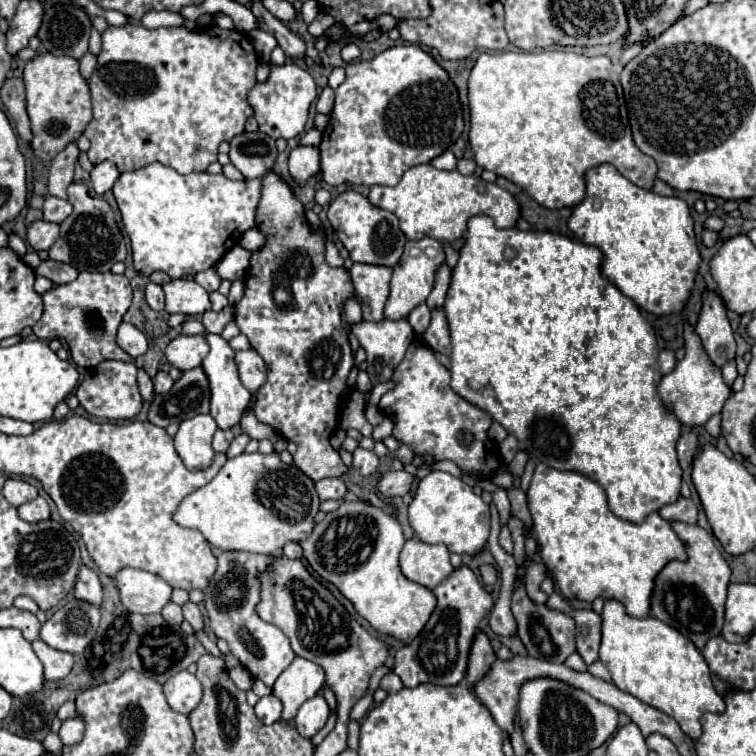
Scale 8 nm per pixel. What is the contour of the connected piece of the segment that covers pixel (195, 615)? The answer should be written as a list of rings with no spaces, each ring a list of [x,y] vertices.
[[[186,602],[182,606],[182,612],[184,612],[184,620],[188,620],[192,624],[194,630],[202,630],[204,624],[202,624],[202,614],[198,610],[198,606],[194,602]]]

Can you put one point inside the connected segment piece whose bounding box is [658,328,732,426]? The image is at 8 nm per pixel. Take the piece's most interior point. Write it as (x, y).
(694, 390)

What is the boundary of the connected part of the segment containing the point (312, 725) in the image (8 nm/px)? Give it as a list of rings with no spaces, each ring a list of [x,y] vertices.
[[[316,694],[314,698],[306,700],[300,706],[300,710],[298,710],[296,718],[294,718],[298,734],[304,736],[304,738],[316,736],[316,732],[326,724],[328,716],[330,716],[330,710],[328,710],[328,704],[326,704],[324,696]]]

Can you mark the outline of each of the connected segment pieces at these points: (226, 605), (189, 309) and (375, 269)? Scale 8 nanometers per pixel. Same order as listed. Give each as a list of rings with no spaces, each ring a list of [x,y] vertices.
[[[222,552],[218,556],[218,568],[204,588],[204,608],[210,618],[210,630],[216,638],[224,638],[240,664],[266,686],[272,686],[296,658],[286,634],[278,626],[260,620],[256,612],[256,604],[260,602],[260,574],[266,572],[276,558],[278,556],[274,554],[262,556],[250,552]]]
[[[182,278],[182,280],[170,280],[162,284],[166,294],[166,312],[168,314],[186,314],[186,316],[198,316],[204,314],[204,310],[210,308],[208,292],[194,280]]]
[[[354,264],[350,268],[350,278],[358,300],[362,302],[364,320],[380,322],[384,318],[384,302],[388,300],[388,282],[392,270],[388,266],[376,264]]]

